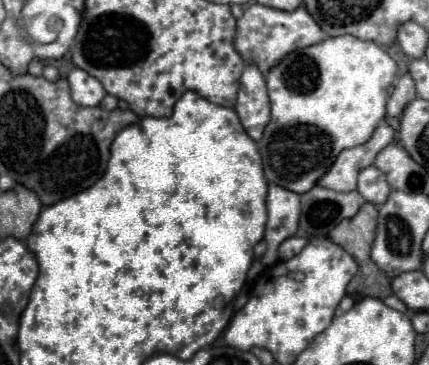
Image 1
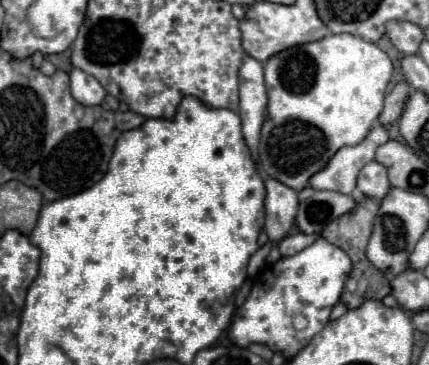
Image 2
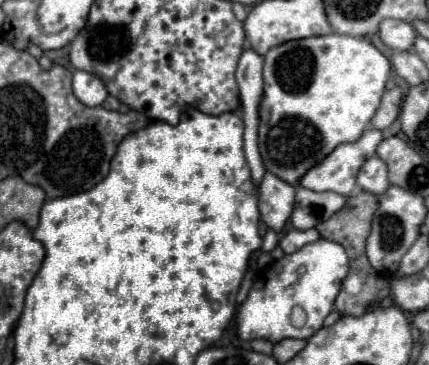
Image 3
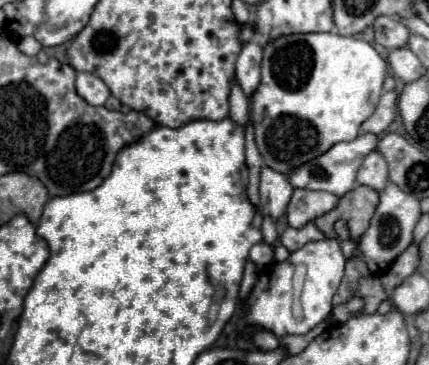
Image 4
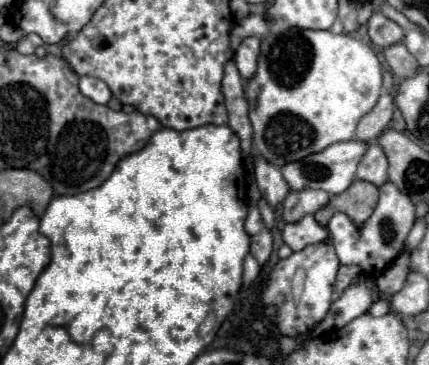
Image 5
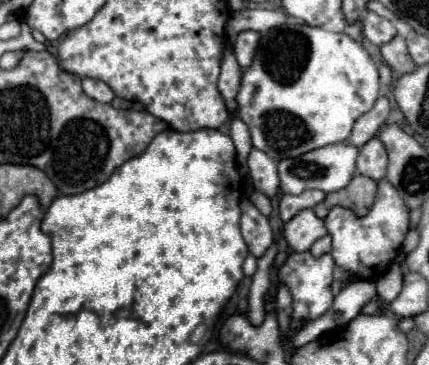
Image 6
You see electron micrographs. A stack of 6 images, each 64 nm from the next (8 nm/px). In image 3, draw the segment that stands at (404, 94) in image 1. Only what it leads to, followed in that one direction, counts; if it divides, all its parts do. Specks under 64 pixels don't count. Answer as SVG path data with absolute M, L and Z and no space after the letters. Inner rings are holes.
M394 86L392 90L388 90L382 96L382 104L380 104L376 116L372 118L370 126L378 128L378 130L386 130L398 118L398 112L400 112L400 106L402 106L402 98L404 98L404 92L402 92L400 86Z

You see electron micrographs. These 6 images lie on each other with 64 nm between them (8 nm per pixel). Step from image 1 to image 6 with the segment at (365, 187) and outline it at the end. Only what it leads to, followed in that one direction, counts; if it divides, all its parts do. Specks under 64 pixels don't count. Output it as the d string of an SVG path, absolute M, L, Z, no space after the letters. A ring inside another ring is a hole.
M372 138L370 142L366 142L360 148L360 156L358 156L358 162L356 162L356 172L380 182L386 176L386 164L388 164L386 148L382 146L382 142L378 138Z

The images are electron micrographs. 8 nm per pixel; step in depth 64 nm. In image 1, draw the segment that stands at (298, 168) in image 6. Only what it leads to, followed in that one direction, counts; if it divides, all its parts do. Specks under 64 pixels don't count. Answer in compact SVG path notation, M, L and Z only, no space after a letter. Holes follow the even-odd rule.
M382 122L366 144L340 152L334 166L320 178L318 184L324 188L338 190L338 192L356 190L356 178L360 170L372 166L378 152L384 150L392 142L394 142L394 130L386 122Z

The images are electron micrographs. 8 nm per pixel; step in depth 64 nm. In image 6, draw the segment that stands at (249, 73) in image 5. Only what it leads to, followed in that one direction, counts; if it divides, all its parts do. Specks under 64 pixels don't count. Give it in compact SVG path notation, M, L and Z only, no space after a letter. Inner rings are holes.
M246 30L246 32L238 34L234 54L236 54L236 60L238 60L240 68L248 68L248 64L252 64L252 56L256 52L258 40L260 40L260 34L252 32L252 30Z

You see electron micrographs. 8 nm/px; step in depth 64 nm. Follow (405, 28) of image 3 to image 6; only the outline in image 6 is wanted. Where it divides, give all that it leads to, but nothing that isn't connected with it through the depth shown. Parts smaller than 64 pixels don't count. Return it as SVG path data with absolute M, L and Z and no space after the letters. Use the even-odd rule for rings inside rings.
M366 12L362 24L364 24L364 36L376 46L382 46L396 36L394 24L390 20L378 16L376 12Z

